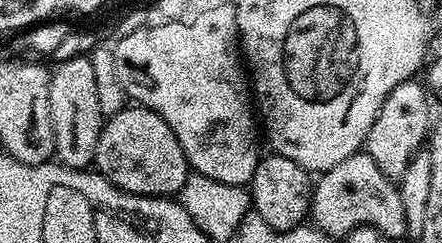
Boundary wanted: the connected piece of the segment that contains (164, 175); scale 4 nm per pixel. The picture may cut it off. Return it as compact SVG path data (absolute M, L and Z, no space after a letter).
M128 104L122 110L117 110L113 115L104 119L99 136L99 144L95 144L93 166L96 173L107 179L113 186L126 190L129 194L148 194L150 196L177 196L182 193L186 175L189 170L185 161L185 153L167 120L159 116L148 106Z

